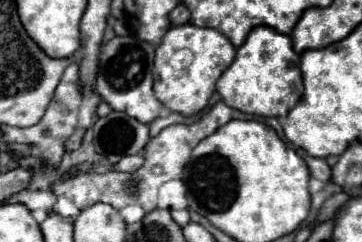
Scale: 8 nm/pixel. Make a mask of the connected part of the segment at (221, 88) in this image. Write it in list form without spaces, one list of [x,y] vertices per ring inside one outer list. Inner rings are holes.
[[[256,26],[248,34],[246,42],[236,50],[236,58],[230,68],[216,82],[216,92],[230,108],[240,112],[264,118],[286,116],[304,92],[302,76],[294,62],[300,62],[300,56],[294,52],[290,36],[268,26]]]

